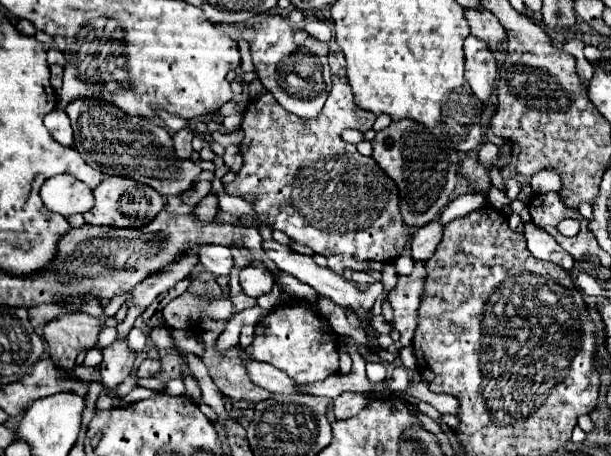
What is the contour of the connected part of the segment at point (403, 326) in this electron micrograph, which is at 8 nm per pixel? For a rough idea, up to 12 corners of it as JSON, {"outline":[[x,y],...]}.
{"outline":[[425,265],[399,277],[391,291],[393,327],[409,347],[417,329],[417,309]]}

